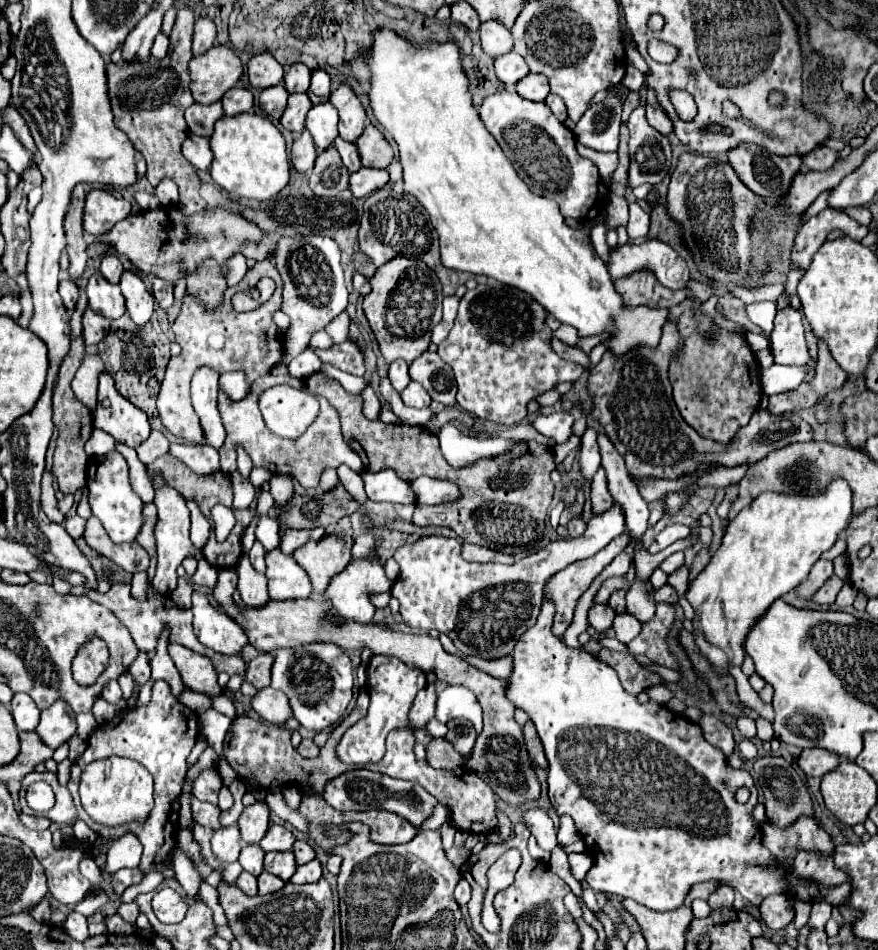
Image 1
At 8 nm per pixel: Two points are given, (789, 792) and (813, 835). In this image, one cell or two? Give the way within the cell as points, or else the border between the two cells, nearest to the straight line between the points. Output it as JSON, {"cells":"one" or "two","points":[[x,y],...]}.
{"cells":"two","points":[[768,821],[774,826],[784,829],[785,827],[790,827],[801,817],[814,817],[815,821],[822,825]]}

